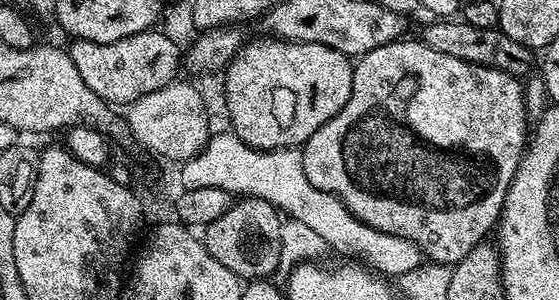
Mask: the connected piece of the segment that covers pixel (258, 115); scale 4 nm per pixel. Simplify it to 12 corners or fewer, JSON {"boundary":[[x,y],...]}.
{"boundary":[[265,37],[224,67],[232,133],[298,148],[348,104],[336,48]]}

